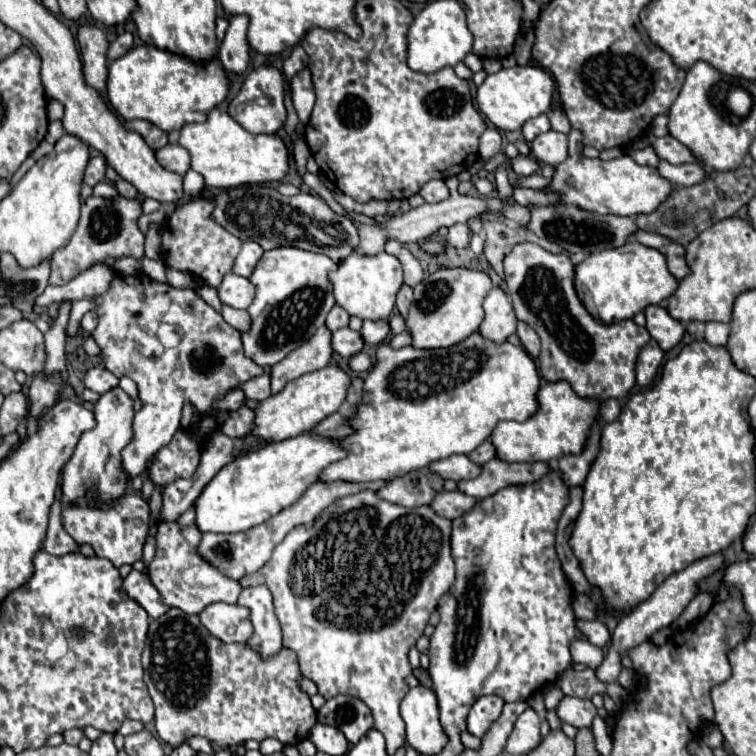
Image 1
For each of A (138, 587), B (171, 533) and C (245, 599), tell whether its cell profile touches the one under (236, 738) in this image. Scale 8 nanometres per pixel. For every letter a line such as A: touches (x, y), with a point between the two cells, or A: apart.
A: touches (161, 615)
B: touches (183, 611)
C: touches (258, 654)

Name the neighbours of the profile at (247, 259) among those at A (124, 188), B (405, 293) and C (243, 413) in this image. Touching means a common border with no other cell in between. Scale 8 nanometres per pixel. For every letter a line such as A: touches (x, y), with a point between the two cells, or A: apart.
A: apart
B: apart
C: apart

